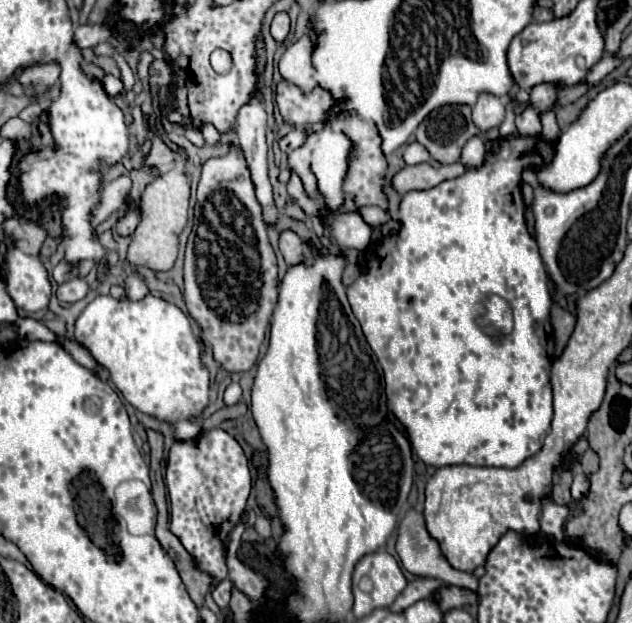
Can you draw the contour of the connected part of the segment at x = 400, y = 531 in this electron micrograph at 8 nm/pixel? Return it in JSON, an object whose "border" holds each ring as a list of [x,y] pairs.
{"border":[[[409,508],[401,518],[399,518],[399,526],[397,526],[397,544],[395,544],[395,550],[401,558],[401,564],[407,572],[415,574],[415,576],[421,576],[421,578],[427,578],[427,576],[433,576],[433,578],[441,578],[445,580],[447,584],[451,586],[459,586],[459,588],[469,588],[473,592],[477,592],[477,578],[469,572],[461,572],[461,570],[455,570],[443,556],[441,548],[439,548],[439,542],[427,532],[427,526],[425,526],[425,516],[423,512],[415,510],[415,508]]]}

